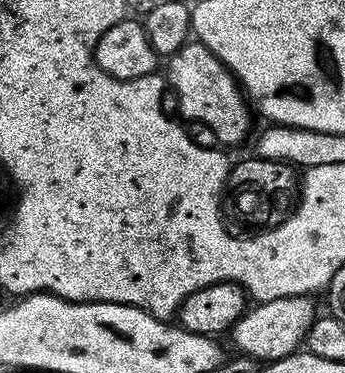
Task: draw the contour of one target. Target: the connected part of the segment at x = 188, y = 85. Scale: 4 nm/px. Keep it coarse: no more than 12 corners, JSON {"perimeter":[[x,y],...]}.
{"perimeter":[[202,42],[168,58],[181,114],[222,146],[250,132],[237,78]]}

